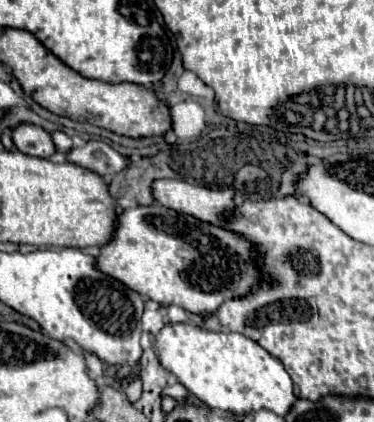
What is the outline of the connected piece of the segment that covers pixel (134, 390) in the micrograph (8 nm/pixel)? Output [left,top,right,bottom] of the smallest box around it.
[126,379,142,403]

